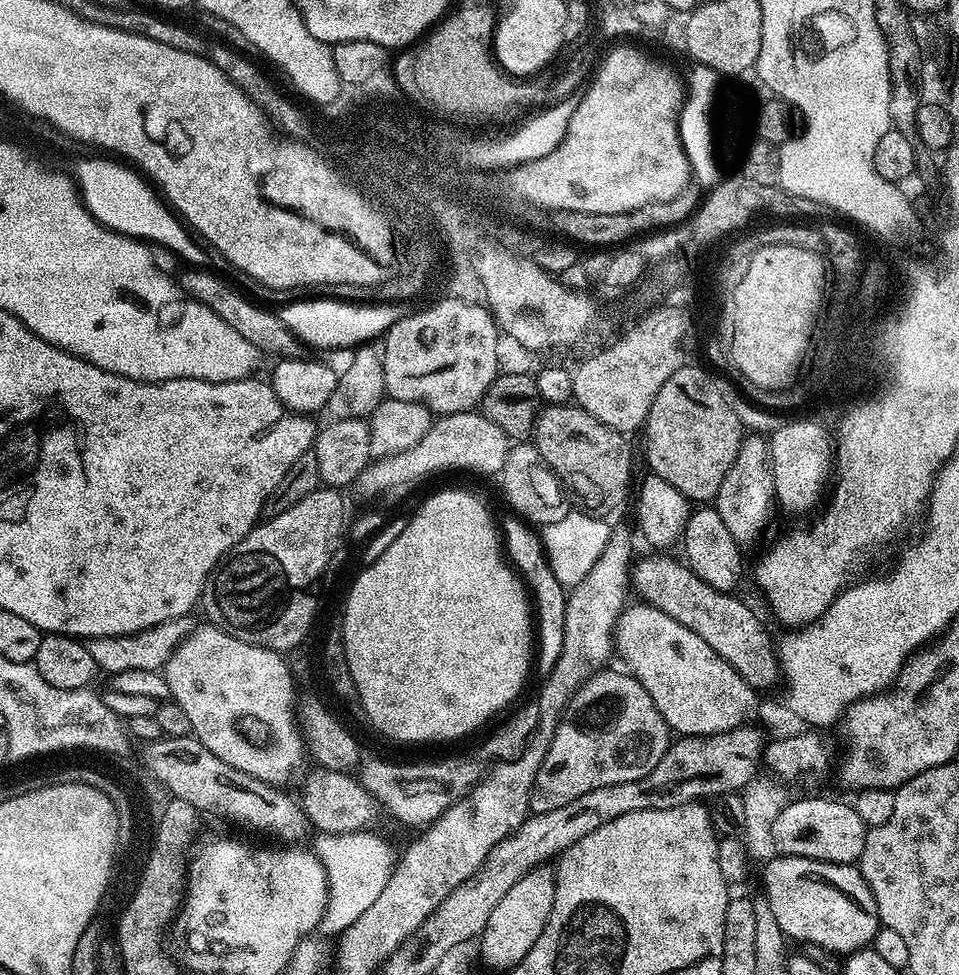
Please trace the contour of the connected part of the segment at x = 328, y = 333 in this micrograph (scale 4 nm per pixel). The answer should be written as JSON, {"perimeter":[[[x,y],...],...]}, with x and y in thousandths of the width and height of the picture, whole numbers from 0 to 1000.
{"perimeter":[[[311,306],[295,313],[290,320],[295,332],[308,342],[320,356],[336,359],[370,358],[391,350],[400,344],[411,330],[429,324],[432,314],[429,309],[413,309],[410,312],[365,312],[355,308],[318,308]]]}

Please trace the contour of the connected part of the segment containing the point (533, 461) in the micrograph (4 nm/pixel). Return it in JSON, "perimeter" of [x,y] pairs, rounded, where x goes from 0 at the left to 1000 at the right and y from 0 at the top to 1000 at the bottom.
{"perimeter":[[[538,453],[531,458],[526,480],[519,486],[526,513],[535,521],[541,532],[555,539],[582,535],[594,524],[594,513],[584,489],[566,472],[555,453]]]}

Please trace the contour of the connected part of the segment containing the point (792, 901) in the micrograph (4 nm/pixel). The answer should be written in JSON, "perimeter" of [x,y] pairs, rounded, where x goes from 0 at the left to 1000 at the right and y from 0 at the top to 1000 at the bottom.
{"perimeter":[[[811,876],[797,890],[795,911],[818,959],[836,968],[849,967],[871,978],[883,978],[897,971],[904,971],[919,951],[914,926],[894,887],[861,885],[859,882]]]}

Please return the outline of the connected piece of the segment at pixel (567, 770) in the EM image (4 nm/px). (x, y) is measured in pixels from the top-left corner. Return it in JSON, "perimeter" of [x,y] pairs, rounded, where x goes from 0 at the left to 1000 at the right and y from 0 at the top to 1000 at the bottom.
{"perimeter":[[[634,688],[623,689],[605,706],[597,721],[609,723],[606,726],[597,725],[585,738],[578,761],[574,761],[574,769],[561,790],[561,798],[557,798],[551,824],[555,833],[582,831],[584,827],[599,823],[599,818],[615,814],[615,810],[624,810],[624,806],[640,806],[676,796],[678,790],[682,790],[682,786],[686,786],[686,782],[694,773],[699,762],[699,748],[682,724],[682,716],[678,716],[675,708],[654,688]]]}

